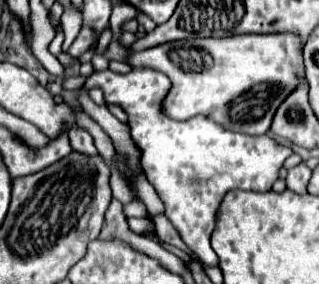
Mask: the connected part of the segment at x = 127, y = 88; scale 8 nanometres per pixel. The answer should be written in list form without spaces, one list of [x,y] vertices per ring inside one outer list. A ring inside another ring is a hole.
[[[133,68],[129,74],[93,72],[85,88],[91,90],[95,86],[103,90],[107,104],[115,104],[127,114],[131,138],[141,150],[141,166],[165,204],[165,216],[205,266],[217,266],[219,260],[210,238],[221,198],[233,188],[271,190],[279,168],[293,154],[291,148],[277,144],[271,136],[247,136],[225,130],[207,116],[195,116],[185,122],[167,118],[163,114],[163,100],[171,82],[153,68]]]

